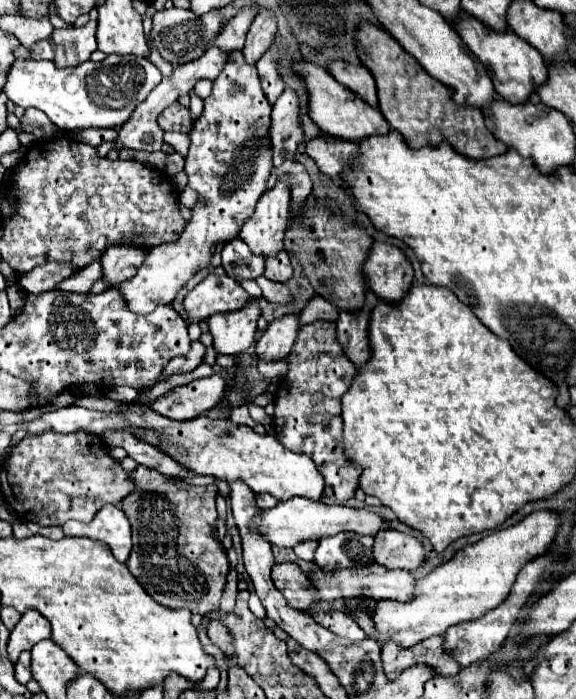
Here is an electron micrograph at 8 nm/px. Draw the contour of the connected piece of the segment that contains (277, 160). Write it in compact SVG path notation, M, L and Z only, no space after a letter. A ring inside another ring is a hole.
M285 88L283 94L277 98L277 102L273 104L271 112L273 164L279 168L285 160L291 160L303 138L305 132L301 128L299 96L291 88Z

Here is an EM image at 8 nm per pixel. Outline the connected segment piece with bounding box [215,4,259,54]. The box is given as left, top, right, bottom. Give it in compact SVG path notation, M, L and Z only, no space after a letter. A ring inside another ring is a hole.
M249 4L249 6L241 8L239 14L233 16L229 20L229 24L225 24L221 34L215 38L215 46L219 46L227 54L233 50L243 50L249 24L253 22L257 12L259 12L257 4Z

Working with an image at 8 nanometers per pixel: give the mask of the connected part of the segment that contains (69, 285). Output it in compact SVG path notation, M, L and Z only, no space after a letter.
M95 260L93 264L89 264L89 268L77 270L73 276L69 276L67 280L63 280L57 288L59 290L69 290L69 292L89 292L91 286L99 278L103 278L103 268L101 268L101 262Z

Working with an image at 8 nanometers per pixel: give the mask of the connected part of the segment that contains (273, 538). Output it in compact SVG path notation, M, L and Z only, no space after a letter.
M293 498L289 502L279 502L271 510L263 510L257 520L253 520L253 528L267 536L267 540L275 546L297 546L307 540L321 540L327 536L335 536L339 532L357 532L367 536L377 536L379 530L389 528L389 522L365 508L349 508L349 506L327 506L323 502L315 502L309 498Z

